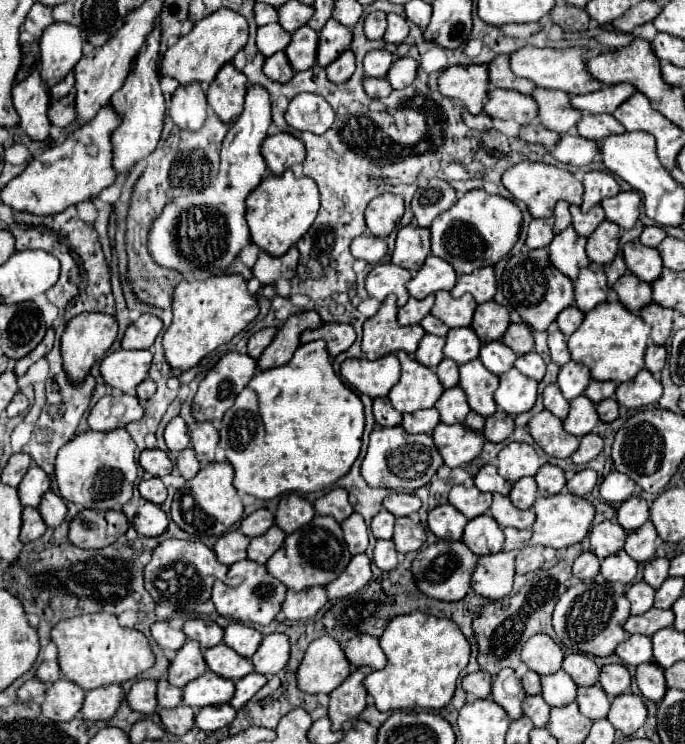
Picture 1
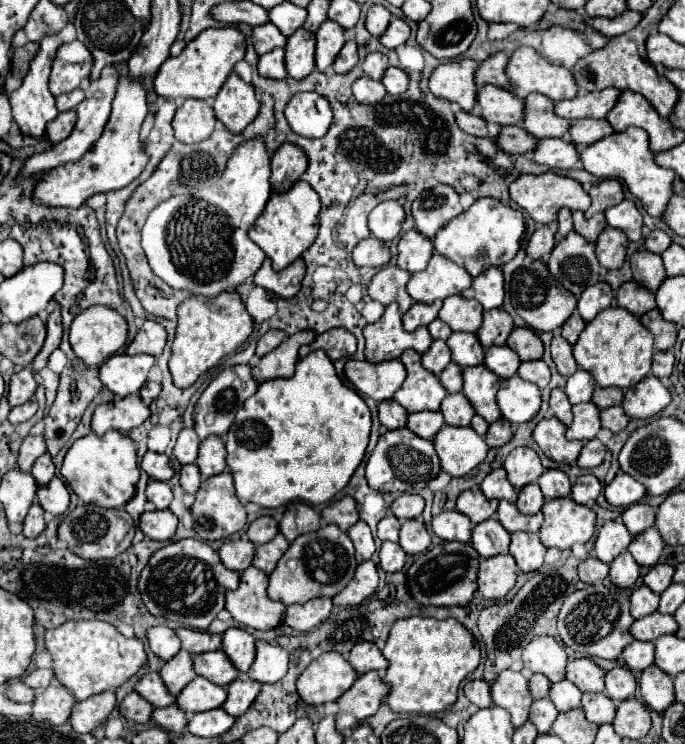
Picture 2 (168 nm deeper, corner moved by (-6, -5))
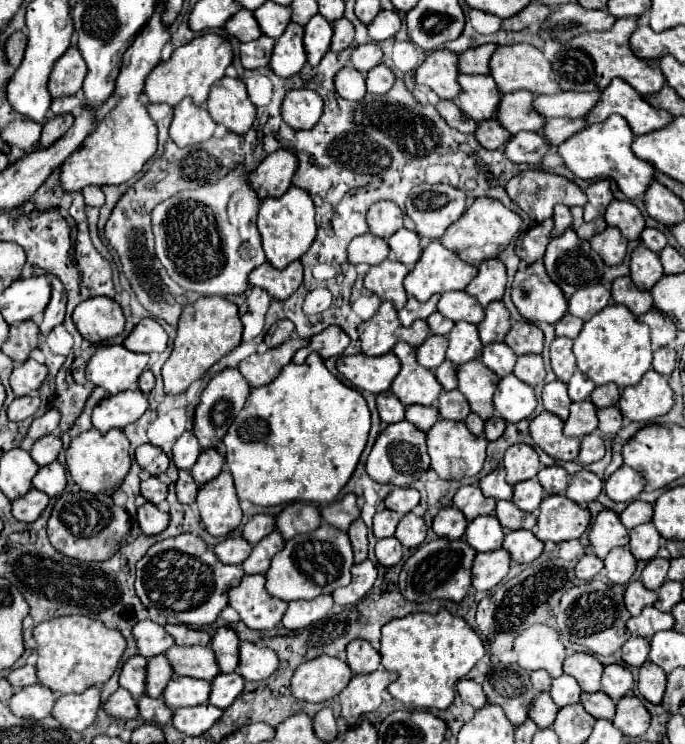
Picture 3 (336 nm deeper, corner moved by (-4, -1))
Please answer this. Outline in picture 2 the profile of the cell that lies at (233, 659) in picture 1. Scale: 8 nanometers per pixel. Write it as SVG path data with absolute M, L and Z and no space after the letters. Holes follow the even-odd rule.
M214 650L194 656L194 668L200 676L208 678L218 686L228 686L232 680L240 678L240 672L232 668L232 662L226 658L224 650Z

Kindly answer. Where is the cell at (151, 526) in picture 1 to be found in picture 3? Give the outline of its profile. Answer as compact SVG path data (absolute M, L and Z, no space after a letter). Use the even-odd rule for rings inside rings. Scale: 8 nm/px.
M142 504L138 508L138 526L144 534L148 536L156 536L160 532L166 530L168 526L168 514L166 512L160 512L154 504Z

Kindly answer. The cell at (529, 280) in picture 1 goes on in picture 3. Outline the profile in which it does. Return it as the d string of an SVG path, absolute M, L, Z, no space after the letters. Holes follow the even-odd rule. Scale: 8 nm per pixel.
M540 260L516 272L512 282L512 300L522 318L530 322L556 324L568 310L566 296L558 284L548 278Z

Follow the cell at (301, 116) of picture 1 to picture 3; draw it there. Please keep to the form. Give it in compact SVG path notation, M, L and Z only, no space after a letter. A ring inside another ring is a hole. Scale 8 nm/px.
M290 90L282 102L282 118L294 130L310 130L322 116L322 98L310 90Z

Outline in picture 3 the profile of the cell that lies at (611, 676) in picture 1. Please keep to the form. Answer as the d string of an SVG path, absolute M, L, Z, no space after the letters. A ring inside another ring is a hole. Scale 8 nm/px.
M610 664L604 668L602 674L602 692L606 692L614 702L622 696L630 694L634 686L632 672L622 664Z

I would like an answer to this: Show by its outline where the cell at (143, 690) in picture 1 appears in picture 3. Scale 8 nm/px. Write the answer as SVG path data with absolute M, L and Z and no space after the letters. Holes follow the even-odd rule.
M118 688L102 706L106 710L108 716L118 718L118 720L130 720L138 716L138 706L136 700L130 696L130 692L126 692L124 688Z

